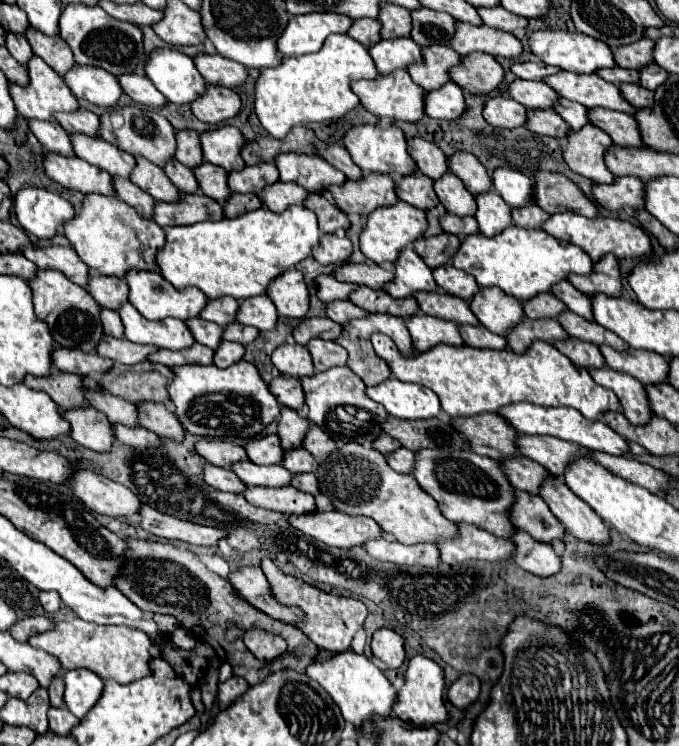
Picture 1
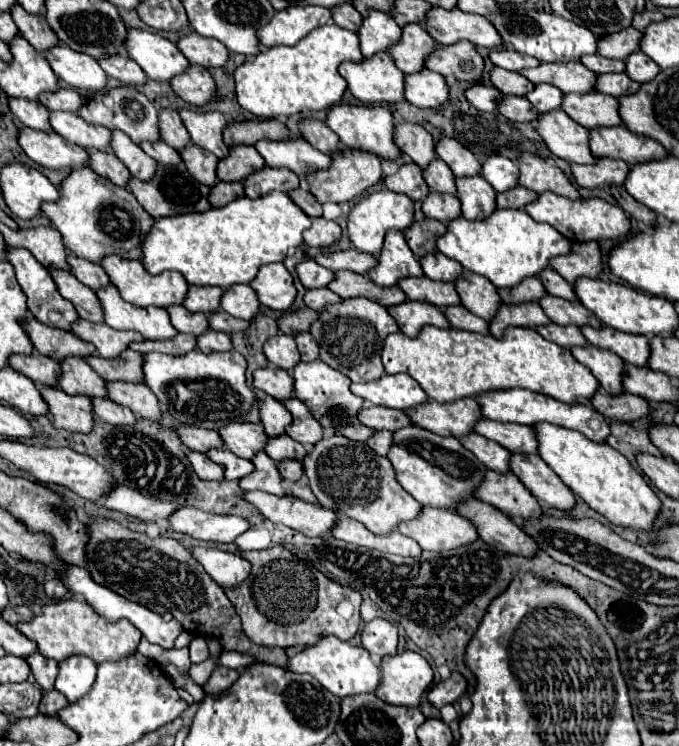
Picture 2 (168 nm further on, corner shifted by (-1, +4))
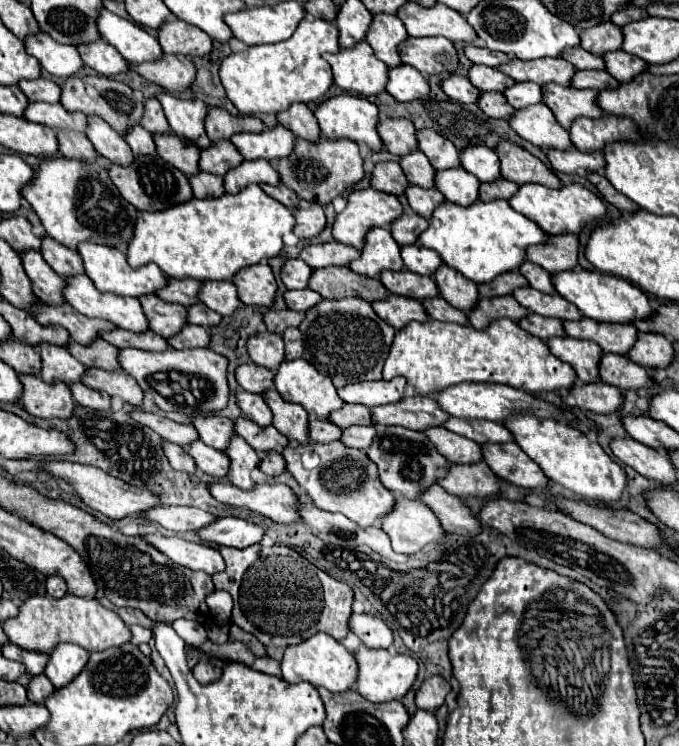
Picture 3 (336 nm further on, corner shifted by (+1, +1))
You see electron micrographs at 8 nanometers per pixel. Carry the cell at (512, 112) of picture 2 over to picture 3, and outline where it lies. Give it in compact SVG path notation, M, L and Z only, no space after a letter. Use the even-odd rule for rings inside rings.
M498 91L482 93L478 97L478 107L492 119L508 119L514 113L514 107L510 107L510 103L506 103L506 97Z

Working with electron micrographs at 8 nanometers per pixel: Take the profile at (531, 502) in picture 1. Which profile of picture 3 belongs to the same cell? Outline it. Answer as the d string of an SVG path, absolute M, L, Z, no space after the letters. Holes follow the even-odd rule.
M484 461L468 463L468 465L452 465L448 473L438 479L450 495L474 495L474 497L496 497L500 491L498 477L488 469Z

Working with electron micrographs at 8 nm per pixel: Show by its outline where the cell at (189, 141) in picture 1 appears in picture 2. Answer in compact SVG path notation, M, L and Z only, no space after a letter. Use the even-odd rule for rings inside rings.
M160 110L160 130L164 142L176 150L190 144L190 134L176 110Z

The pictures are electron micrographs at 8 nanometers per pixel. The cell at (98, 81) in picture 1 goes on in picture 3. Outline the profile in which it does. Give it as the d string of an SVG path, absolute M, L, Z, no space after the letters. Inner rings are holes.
M38 31L36 35L28 35L24 39L24 47L28 55L36 57L42 69L54 77L68 79L76 75L84 65L74 45L62 45L44 31Z

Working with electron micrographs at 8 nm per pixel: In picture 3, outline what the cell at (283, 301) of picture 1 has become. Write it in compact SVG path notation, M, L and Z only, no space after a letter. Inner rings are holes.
M266 263L244 267L242 271L238 271L238 275L234 275L232 283L236 285L238 299L244 305L270 307L274 303L276 281L274 281L272 269Z

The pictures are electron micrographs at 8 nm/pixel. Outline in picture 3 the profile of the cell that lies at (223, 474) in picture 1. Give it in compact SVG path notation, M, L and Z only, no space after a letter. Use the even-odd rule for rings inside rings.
M162 441L162 451L164 451L168 463L172 465L172 469L180 469L180 471L186 471L186 473L194 473L194 471L196 471L194 461L190 459L190 455L184 453L182 447L178 447L178 445L174 445L174 443Z

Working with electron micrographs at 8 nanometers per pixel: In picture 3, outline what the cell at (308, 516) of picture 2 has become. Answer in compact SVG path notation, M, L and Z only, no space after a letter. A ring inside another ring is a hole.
M212 483L210 495L224 505L246 507L276 523L298 521L298 497L282 483L262 483L252 489L240 489L232 483Z

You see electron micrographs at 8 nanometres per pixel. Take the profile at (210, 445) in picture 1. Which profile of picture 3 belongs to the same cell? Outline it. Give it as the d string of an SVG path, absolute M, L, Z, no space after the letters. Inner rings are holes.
M134 409L134 411L130 411L130 417L136 423L142 423L142 425L150 427L152 431L156 431L164 441L170 441L170 443L176 443L176 445L182 445L182 447L186 443L192 443L194 439L198 439L198 433L190 425L176 423L176 421L166 419L162 415L154 415L154 413Z

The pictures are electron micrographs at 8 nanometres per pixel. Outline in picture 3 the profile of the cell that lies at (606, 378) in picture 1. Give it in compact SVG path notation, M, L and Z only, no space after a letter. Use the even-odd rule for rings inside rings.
M564 335L564 337L550 337L544 343L548 345L550 353L554 353L554 357L568 363L576 371L576 377L580 377L582 383L600 381L598 363L602 357L602 349L594 341Z

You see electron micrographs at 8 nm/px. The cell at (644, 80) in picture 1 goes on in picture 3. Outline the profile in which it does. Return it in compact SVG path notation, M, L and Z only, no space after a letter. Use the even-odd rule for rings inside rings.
M618 49L618 51L610 51L604 57L604 65L606 71L620 83L634 79L634 75L642 73L646 69L646 63L634 55L626 55L626 51Z

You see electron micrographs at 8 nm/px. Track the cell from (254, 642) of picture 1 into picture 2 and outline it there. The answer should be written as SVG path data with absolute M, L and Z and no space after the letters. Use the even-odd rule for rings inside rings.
M284 546L242 552L242 556L252 562L252 576L240 588L224 592L242 620L242 630L254 644L280 648L312 646L326 636L350 640L360 630L362 596L350 586L328 580Z

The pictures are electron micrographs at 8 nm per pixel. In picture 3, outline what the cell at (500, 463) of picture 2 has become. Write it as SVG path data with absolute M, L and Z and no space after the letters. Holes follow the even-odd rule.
M430 427L424 433L432 441L432 445L438 449L438 453L444 455L450 463L482 461L480 445L474 443L472 439L466 439L466 437L460 437L456 433L450 433L444 427Z

